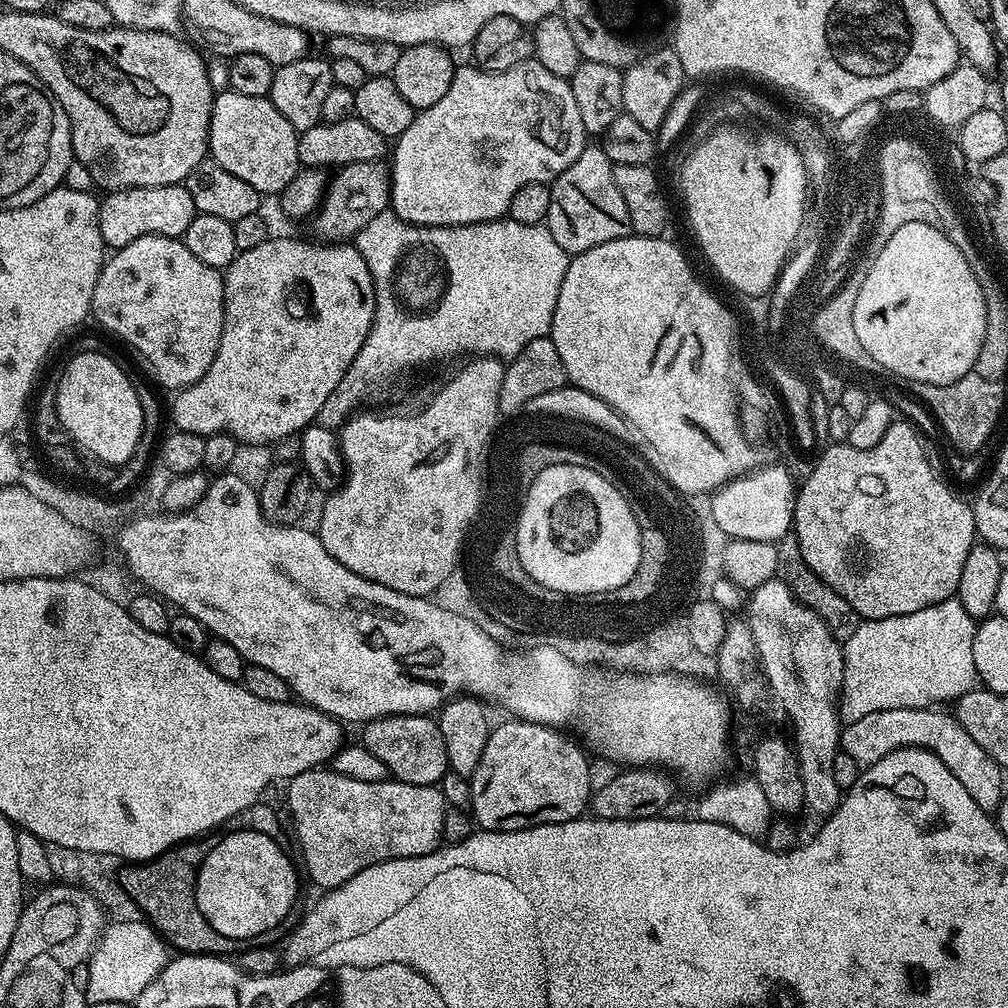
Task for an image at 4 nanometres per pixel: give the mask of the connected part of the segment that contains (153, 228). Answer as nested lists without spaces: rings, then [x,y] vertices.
[[[184,184],[150,186],[149,188],[121,188],[107,193],[100,200],[100,233],[105,245],[115,250],[143,236],[183,237],[186,226],[197,216],[194,198]]]

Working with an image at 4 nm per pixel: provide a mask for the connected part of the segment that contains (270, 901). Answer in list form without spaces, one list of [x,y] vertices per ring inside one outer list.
[[[257,832],[232,836],[230,842],[219,844],[216,852],[209,854],[208,864],[200,871],[201,908],[206,909],[208,921],[216,924],[216,930],[220,934],[226,934],[226,938],[239,938],[241,934],[257,932],[266,926],[277,927],[298,899],[296,879],[298,873],[281,841]]]

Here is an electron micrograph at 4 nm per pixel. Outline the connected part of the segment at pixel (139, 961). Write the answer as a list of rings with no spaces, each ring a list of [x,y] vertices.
[[[143,919],[120,920],[117,924],[109,923],[105,927],[104,935],[96,943],[92,950],[92,955],[86,961],[88,968],[88,984],[86,980],[86,1000],[89,1005],[95,1006],[98,1002],[122,1002],[127,1005],[129,1002],[135,1002],[138,994],[158,978],[158,974],[164,965],[170,959],[170,948],[163,936],[152,927],[151,924]]]

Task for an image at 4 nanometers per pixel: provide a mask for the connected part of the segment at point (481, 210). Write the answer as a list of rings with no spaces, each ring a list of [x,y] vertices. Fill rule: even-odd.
[[[535,62],[515,64],[512,68],[501,72],[485,72],[479,66],[471,67],[457,67],[454,82],[450,82],[450,90],[446,90],[446,94],[439,102],[434,102],[434,106],[419,109],[413,115],[410,126],[406,126],[406,130],[401,136],[395,137],[396,149],[392,152],[392,160],[390,159],[392,182],[390,208],[400,220],[422,226],[450,226],[453,228],[454,226],[505,219],[508,216],[508,207],[514,194],[518,194],[518,190],[522,190],[522,186],[548,184],[557,180],[586,147],[586,133],[582,126],[582,118],[578,118],[578,105],[574,103],[572,85],[569,81],[550,74],[550,70],[546,70],[546,66]]]

